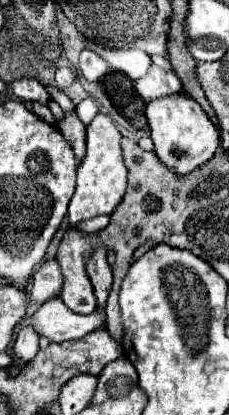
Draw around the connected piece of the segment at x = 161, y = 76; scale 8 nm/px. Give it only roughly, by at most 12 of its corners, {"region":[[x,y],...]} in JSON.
{"region":[[152,66],[148,76],[136,80],[146,102],[182,92],[174,72]]}

